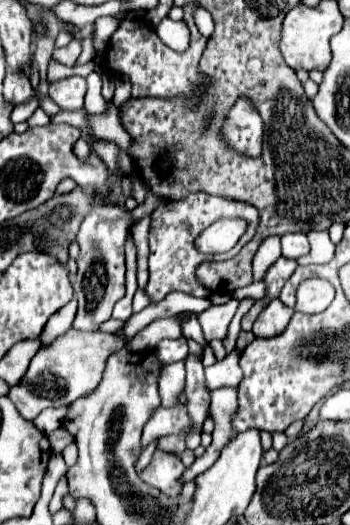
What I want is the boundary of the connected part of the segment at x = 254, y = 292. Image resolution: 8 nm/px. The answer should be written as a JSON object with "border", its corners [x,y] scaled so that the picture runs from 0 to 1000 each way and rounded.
{"border":[[[726,537],[703,549],[686,549],[686,552],[669,552],[663,556],[669,568],[691,571],[691,568],[720,568],[720,571],[737,571],[737,568],[754,568],[754,537]]]}

